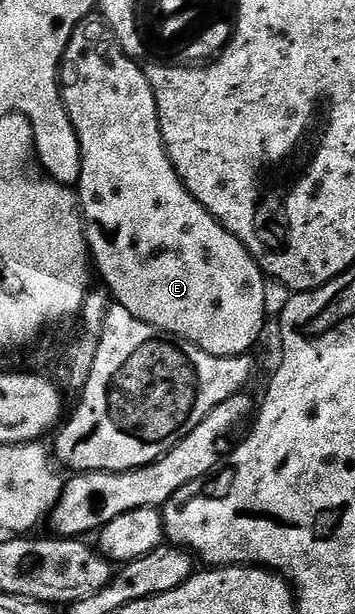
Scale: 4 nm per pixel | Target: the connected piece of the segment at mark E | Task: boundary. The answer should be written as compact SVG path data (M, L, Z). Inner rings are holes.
M85 22L77 28L72 36L68 48L64 51L64 63L60 65L60 87L64 97L64 105L70 114L70 122L78 134L78 142L82 150L82 178L78 185L78 195L82 215L89 225L92 224L100 232L94 230L88 232L88 247L91 259L94 261L95 271L102 279L108 283L108 288L112 291L112 300L115 303L126 306L134 318L146 322L151 328L155 328L161 334L167 334L186 344L193 344L201 348L206 354L211 356L243 356L251 353L252 347L256 344L256 339L264 332L264 320L268 316L266 310L266 294L264 285L266 277L256 265L256 259L246 250L246 246L234 234L230 234L220 225L220 221L214 219L209 212L200 205L199 202L186 190L186 186L180 181L180 176L174 170L170 162L167 150L164 149L164 139L160 129L160 119L158 118L158 106L154 102L154 90L148 81L147 71L137 61L124 53L120 48L120 43L112 35L107 24L103 22Z

